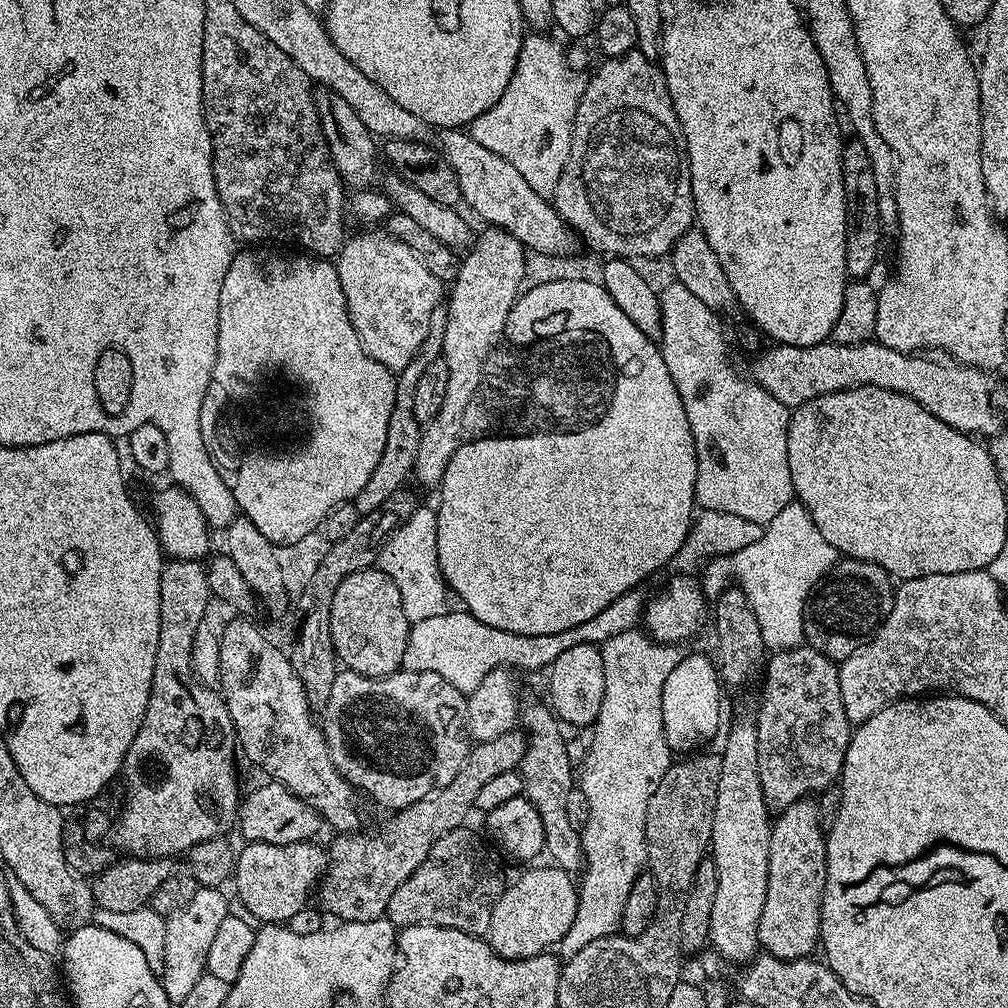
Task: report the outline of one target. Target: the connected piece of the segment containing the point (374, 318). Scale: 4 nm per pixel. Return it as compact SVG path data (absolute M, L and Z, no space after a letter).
M360 230L355 233L357 236L349 235L334 263L362 350L374 362L382 362L382 366L398 374L422 346L430 330L430 314L441 303L446 288L414 249L387 231L374 231L378 230Z

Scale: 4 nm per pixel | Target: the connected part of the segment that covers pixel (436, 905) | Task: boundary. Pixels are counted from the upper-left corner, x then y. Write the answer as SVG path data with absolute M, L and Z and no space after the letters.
M455 828L442 834L442 838L434 842L422 866L418 866L418 870L414 870L398 890L394 890L386 919L395 928L429 924L462 930L471 936L487 937L490 918L500 893L506 887L506 880L500 877L500 864L484 845L483 838L471 832L470 828Z

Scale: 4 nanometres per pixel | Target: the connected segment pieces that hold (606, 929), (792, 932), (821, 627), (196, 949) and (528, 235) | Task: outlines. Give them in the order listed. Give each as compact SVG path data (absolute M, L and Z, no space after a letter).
M633 630L614 634L614 638L600 648L608 683L606 718L597 720L591 729L592 741L587 741L584 763L578 772L578 788L584 791L584 800L588 803L589 824L582 828L586 871L583 873L584 885L581 883L578 888L576 917L558 945L559 955L564 958L578 954L582 946L590 946L590 942L611 936L619 929L626 898L630 898L630 886L634 886L646 868L648 847L644 841L644 827L648 803L654 790L658 790L658 782L662 782L662 774L666 774L668 767L674 763L674 753L668 748L666 734L663 733L662 692L663 683L678 666L682 652L676 649L679 647L675 643L661 642L641 632Z
M812 798L794 802L775 817L770 834L770 858L766 882L766 906L762 906L762 918L758 922L760 948L767 955L779 960L803 960L817 951L820 938L820 903L826 886L826 839L825 825L820 825L820 812Z
M841 559L834 572L837 576L824 576L805 602L804 640L807 647L839 662L850 658L850 654L879 628L880 621L892 609L894 584L882 566L869 560Z
M220 888L200 889L190 903L178 914L166 919L166 946L165 946L165 968L162 975L162 983L169 1000L178 1006L186 994L193 989L198 978L206 973L207 954L213 939L217 935L218 924L230 913L228 900L223 896Z
M439 129L436 136L439 136L440 148L444 151L443 163L452 167L456 175L459 199L465 200L488 223L485 225L509 232L525 249L554 256L565 255L568 240L564 235L570 232L568 224L545 197L530 190L530 182L526 182L506 158L494 154L494 150L486 150L482 142L474 142L472 135L461 129Z

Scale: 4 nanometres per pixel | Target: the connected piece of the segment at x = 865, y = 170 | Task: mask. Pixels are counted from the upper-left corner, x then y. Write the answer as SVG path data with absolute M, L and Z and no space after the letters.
M849 139L842 150L842 186L846 190L846 270L849 277L868 278L880 256L880 192L870 154L860 140Z

